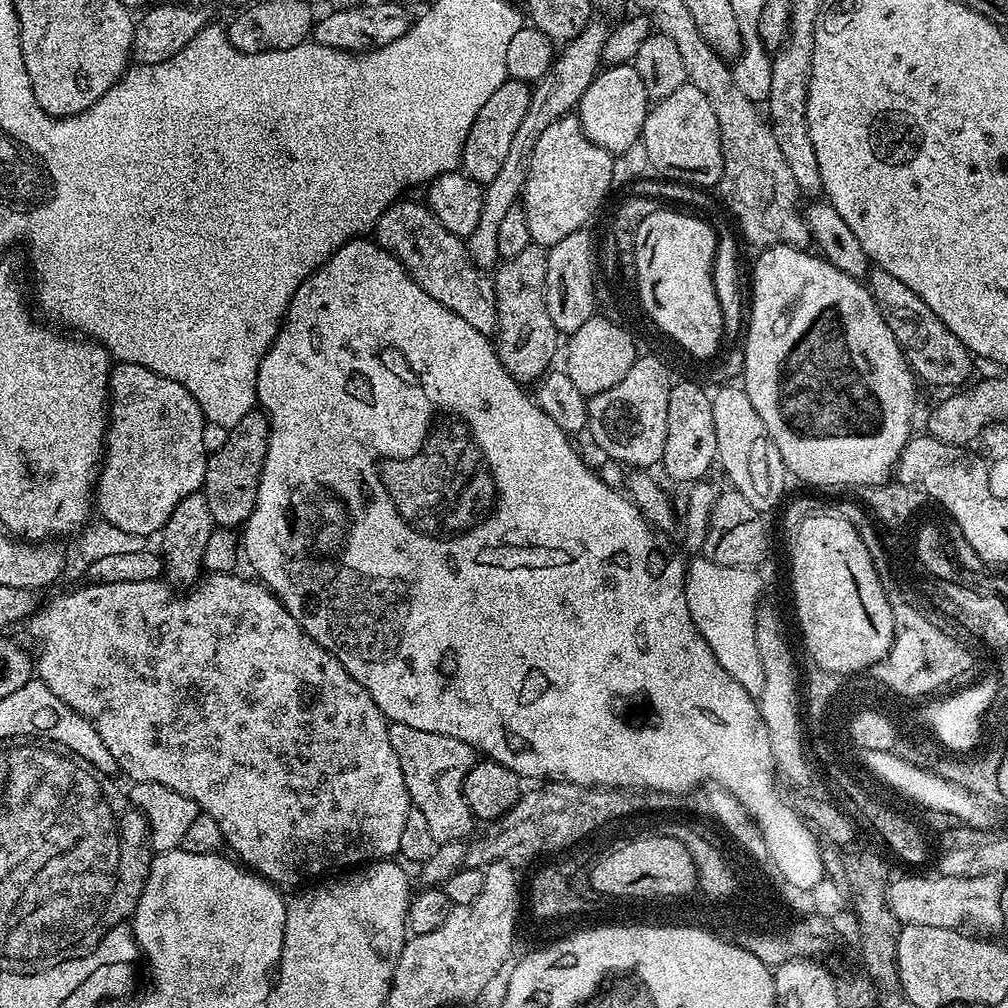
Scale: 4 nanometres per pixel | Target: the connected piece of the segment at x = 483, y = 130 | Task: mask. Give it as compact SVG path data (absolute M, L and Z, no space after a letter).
M507 79L490 98L486 98L486 106L478 110L470 130L466 134L464 154L462 157L462 171L464 175L483 186L494 182L502 162L506 162L506 154L510 151L510 142L514 142L514 133L517 132L522 117L526 114L526 106L530 106L532 88L520 80Z

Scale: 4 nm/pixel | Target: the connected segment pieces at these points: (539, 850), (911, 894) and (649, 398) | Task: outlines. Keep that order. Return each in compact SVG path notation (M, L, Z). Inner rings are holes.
M549 781L521 793L519 801L496 823L489 823L486 832L465 847L463 867L486 868L494 861L504 861L520 870L530 865L540 856L562 850L582 838L590 835L608 822L614 822L622 816L636 814L648 806L649 795L639 789L582 787L568 781Z
M933 874L934 876L900 876L891 881L888 885L887 900L890 910L894 914L901 925L913 924L914 926L942 926L943 928L959 929L961 926L968 926L964 924L973 924L976 928L985 928L985 933L992 934L995 928L1000 928L1004 924L1004 888L1000 885L1001 877L999 875L987 875L980 877L950 877L941 874Z
M637 355L634 366L618 386L610 386L610 390L602 390L602 394L591 397L587 401L588 423L587 434L592 435L592 440L612 460L621 460L632 470L652 470L664 459L666 446L666 430L668 429L668 407L670 406L670 390L673 381L668 380L668 368L656 356Z

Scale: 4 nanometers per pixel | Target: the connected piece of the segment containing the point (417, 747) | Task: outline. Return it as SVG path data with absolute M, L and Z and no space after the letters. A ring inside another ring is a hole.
M389 723L388 733L390 746L394 746L394 754L398 754L398 762L406 778L411 807L422 810L437 845L463 841L463 836L474 825L472 811L464 797L464 779L472 765L477 763L477 753L458 738L450 738L446 734L430 734L426 730L414 730L405 724Z

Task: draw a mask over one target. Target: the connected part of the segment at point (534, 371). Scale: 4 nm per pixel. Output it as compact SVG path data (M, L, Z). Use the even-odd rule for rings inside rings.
M528 244L515 258L503 261L495 269L497 318L494 331L496 357L518 381L539 381L553 367L558 333L550 322L550 310L544 301L544 279L548 253L538 244ZM501 267L501 268L500 268ZM500 268L500 269L499 269Z

